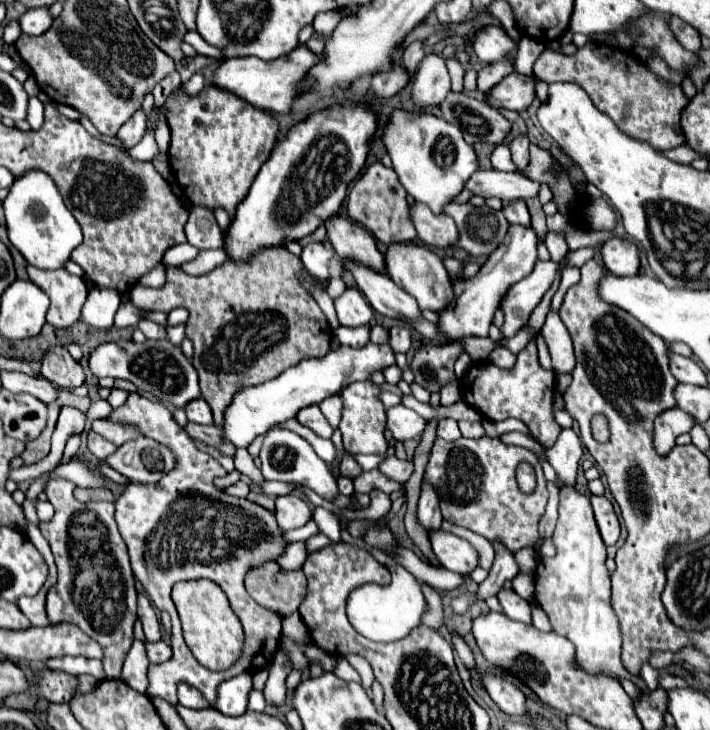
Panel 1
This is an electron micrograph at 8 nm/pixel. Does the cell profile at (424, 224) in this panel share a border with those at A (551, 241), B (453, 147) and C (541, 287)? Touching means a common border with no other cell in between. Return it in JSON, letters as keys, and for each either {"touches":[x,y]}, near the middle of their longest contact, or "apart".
{"A":"apart","B":{"touches":[428,207]},"C":"apart"}

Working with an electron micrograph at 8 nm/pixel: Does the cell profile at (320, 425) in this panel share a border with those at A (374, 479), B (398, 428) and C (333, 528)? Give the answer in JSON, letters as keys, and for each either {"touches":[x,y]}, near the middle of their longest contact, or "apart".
{"A":"apart","B":"apart","C":"apart"}

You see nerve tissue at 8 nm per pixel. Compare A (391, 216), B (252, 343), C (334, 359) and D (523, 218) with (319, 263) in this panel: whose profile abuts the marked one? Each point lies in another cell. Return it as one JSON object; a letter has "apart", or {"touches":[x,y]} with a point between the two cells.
{"A":"apart","B":{"touches":[302,263]},"C":"apart","D":"apart"}

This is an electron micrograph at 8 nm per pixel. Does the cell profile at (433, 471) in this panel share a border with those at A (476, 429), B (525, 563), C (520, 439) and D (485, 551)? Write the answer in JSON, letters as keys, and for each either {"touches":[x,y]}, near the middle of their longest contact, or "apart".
{"A":{"touches":[473,437]},"B":{"touches":[523,547]},"C":{"touches":[518,445]},"D":{"touches":[468,529]}}

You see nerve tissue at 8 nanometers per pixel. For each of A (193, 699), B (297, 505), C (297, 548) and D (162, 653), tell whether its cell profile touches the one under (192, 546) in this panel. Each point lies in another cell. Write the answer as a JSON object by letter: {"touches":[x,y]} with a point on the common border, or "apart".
{"A":{"touches":[195,688]},"B":{"touches":[277,522]},"C":{"touches":[283,553]},"D":{"touches":[166,660]}}

